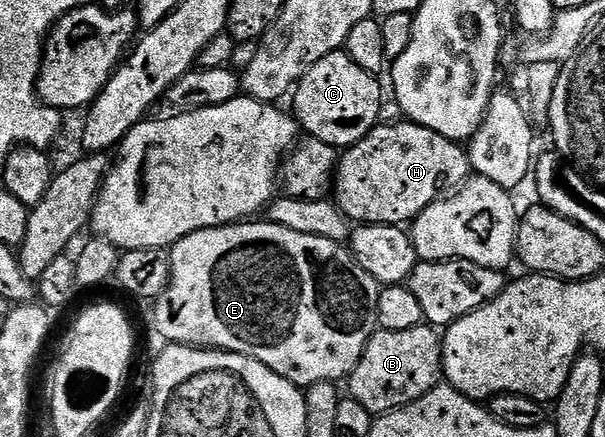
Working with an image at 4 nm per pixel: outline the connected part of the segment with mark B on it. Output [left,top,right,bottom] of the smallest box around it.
[347,323,442,415]

